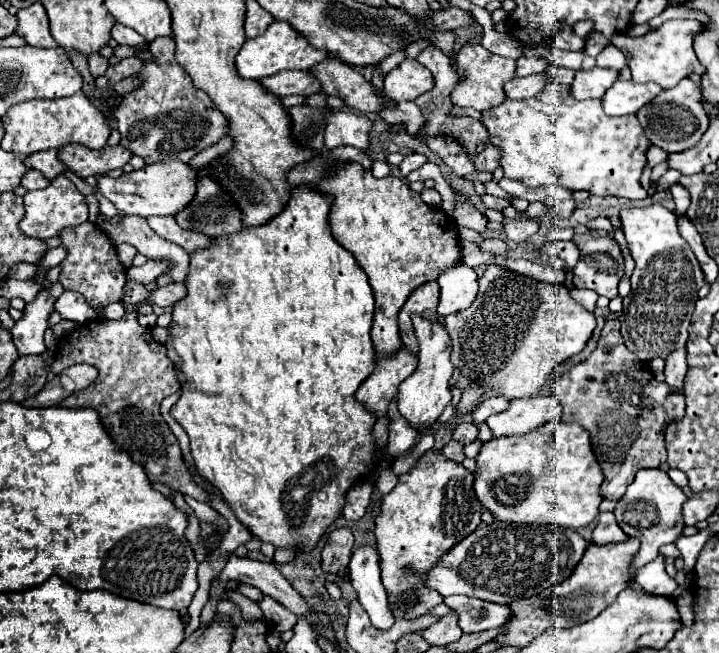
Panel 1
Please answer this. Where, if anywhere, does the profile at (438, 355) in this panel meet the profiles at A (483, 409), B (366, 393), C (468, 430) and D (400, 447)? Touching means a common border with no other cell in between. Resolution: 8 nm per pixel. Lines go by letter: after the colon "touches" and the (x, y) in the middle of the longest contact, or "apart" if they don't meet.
A: apart
B: touches (408, 375)
C: apart
D: touches (404, 417)

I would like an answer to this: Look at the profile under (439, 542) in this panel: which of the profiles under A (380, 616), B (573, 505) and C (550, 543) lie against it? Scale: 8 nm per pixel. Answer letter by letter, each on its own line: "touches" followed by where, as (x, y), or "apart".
A: touches (383, 583)
B: touches (475, 494)
C: touches (438, 559)

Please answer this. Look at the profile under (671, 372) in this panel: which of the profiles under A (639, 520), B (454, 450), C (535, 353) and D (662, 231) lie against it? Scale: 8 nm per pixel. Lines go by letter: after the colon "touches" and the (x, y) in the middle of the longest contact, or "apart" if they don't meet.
A: apart
B: apart
C: apart
D: touches (674, 351)

